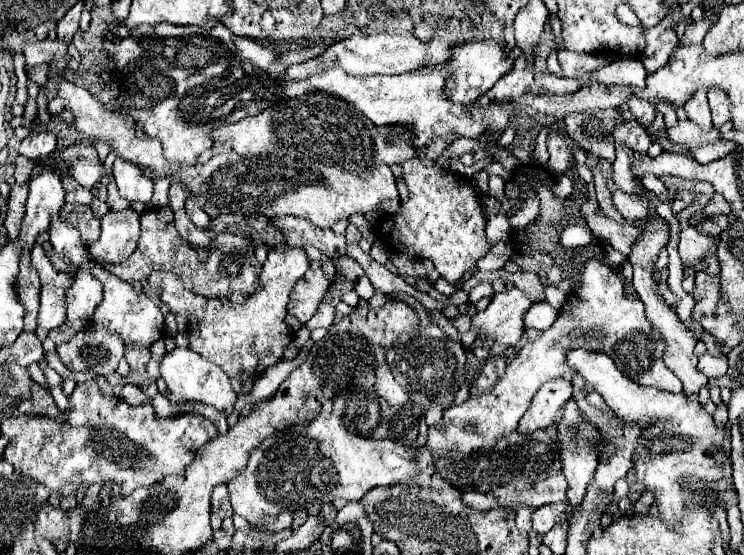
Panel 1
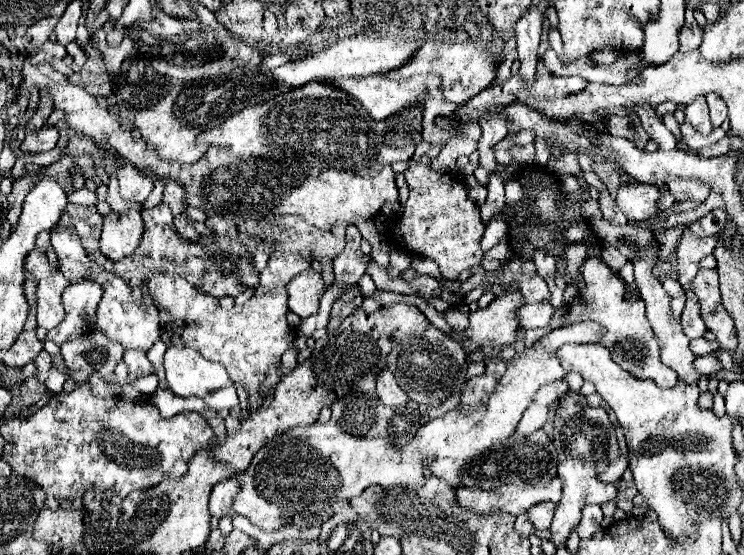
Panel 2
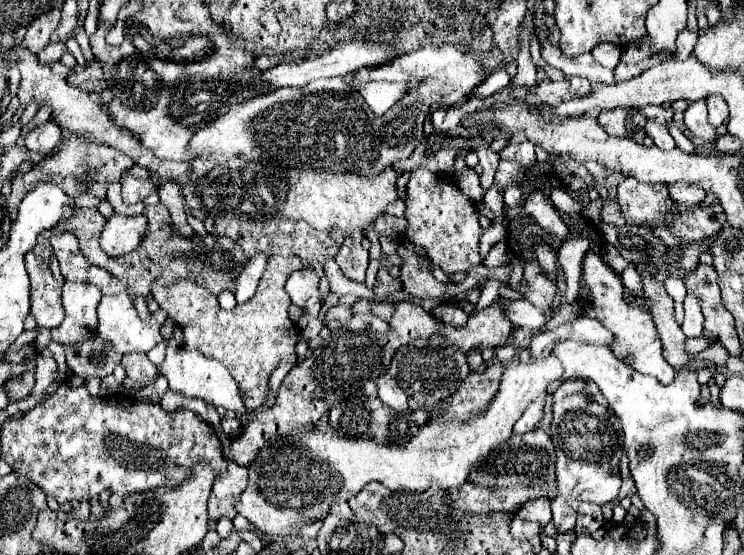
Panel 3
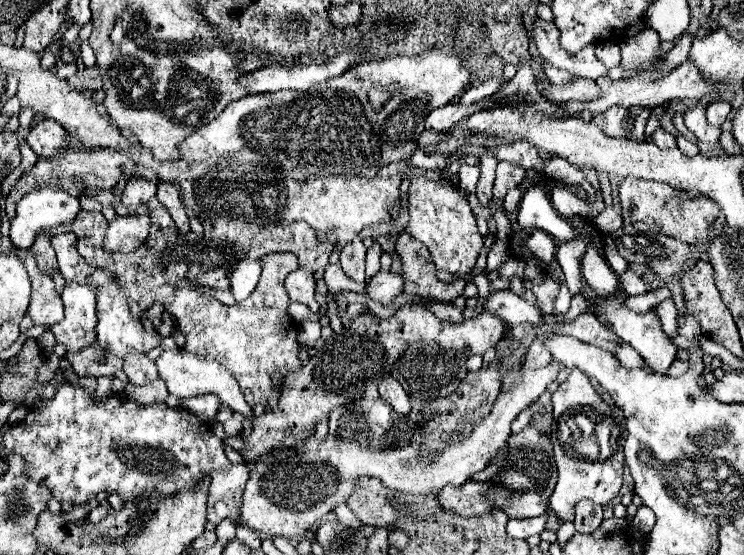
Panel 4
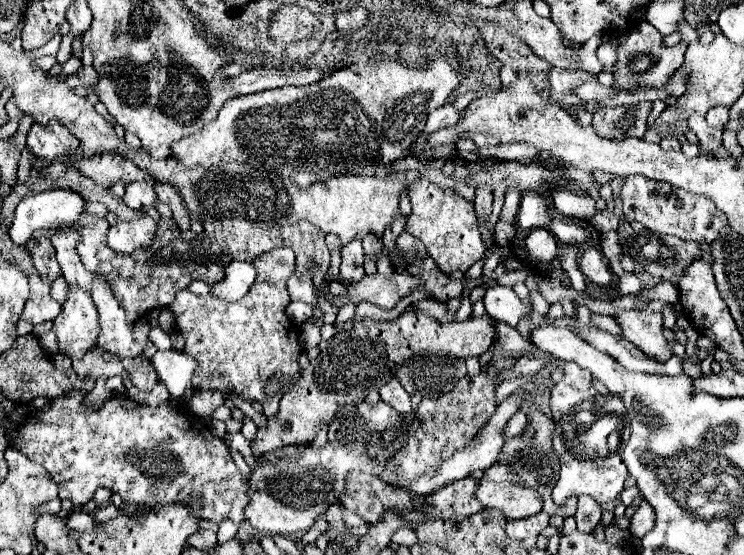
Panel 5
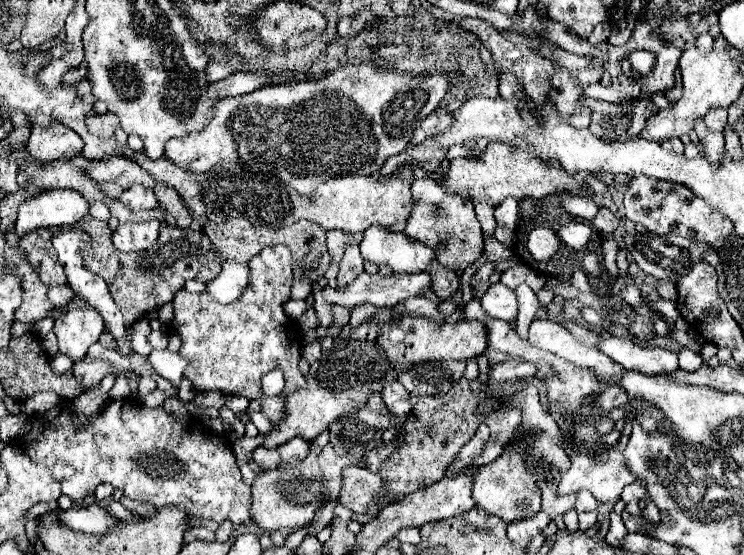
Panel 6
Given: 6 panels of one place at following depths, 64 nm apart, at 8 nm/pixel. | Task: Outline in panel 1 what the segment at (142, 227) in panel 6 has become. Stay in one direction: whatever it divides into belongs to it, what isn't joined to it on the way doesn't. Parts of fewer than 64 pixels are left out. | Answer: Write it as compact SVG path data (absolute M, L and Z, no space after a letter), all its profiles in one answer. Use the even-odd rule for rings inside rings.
M132 208L122 212L108 212L102 216L102 232L88 248L90 260L100 264L118 264L126 260L140 238L140 214Z

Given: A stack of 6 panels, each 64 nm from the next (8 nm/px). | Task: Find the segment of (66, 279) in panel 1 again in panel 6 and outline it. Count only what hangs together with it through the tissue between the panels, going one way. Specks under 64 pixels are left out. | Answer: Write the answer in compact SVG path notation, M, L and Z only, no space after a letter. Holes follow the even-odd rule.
M28 280L28 296L22 296L22 304L14 312L14 318L20 322L38 322L46 318L50 308L52 304L48 300L48 288L40 280Z

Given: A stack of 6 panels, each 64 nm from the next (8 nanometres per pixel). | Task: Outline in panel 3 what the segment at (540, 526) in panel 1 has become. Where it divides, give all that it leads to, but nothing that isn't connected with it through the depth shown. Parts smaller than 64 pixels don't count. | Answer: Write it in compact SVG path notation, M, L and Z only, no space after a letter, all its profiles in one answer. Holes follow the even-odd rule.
M547 498L530 500L530 502L522 504L522 506L514 512L514 516L516 516L516 518L522 518L522 520L542 522L542 526L544 526L544 524L547 524L550 518L552 518L550 500Z

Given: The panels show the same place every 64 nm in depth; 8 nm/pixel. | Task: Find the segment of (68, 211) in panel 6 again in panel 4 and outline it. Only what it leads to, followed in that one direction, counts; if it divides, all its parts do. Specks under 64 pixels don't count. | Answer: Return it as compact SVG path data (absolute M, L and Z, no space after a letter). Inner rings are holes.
M40 188L40 190L26 194L18 202L16 216L10 222L10 240L12 240L14 248L30 248L30 244L34 242L34 236L40 230L48 230L48 228L72 222L76 218L78 210L80 210L80 200L76 196L70 196L68 192L60 190L60 188Z

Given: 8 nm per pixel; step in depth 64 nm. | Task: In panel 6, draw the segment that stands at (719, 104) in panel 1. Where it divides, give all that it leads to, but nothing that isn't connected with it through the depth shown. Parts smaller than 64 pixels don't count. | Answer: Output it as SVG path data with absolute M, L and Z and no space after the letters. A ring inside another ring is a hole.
M714 108L704 116L704 124L708 128L716 128L716 130L724 130L726 126L726 108Z

